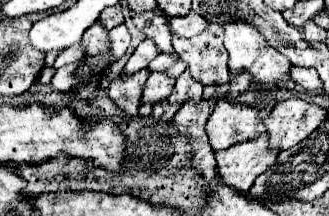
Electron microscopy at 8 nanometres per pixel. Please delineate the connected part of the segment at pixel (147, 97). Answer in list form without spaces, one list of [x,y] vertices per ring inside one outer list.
[[[150,74],[144,88],[142,102],[150,102],[150,104],[162,102],[172,94],[172,88],[174,88],[174,78],[168,78],[164,74]]]

